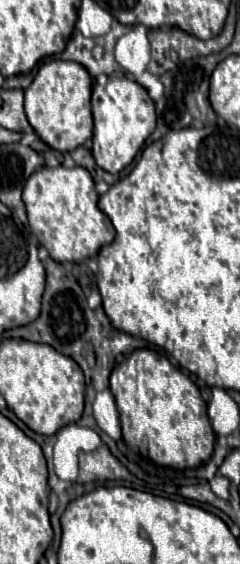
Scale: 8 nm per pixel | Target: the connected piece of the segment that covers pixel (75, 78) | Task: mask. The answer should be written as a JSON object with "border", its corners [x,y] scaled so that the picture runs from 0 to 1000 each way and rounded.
{"border":[[[221,105],[163,119],[138,147],[104,161],[104,204],[154,243],[246,271],[296,271],[388,236],[379,207],[379,133],[304,108]]]}

